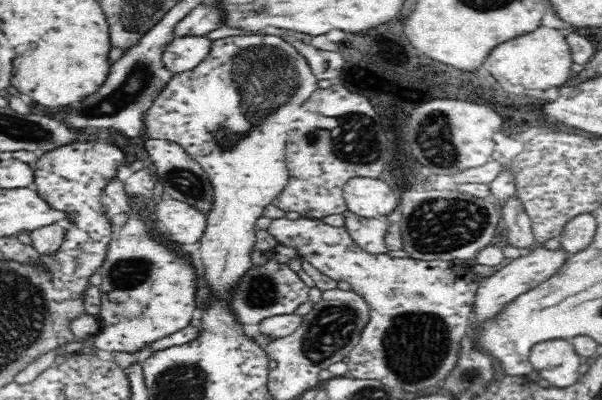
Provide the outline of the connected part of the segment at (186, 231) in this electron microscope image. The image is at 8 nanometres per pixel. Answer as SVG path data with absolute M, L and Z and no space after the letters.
M170 197L162 198L156 208L157 225L178 244L193 245L203 236L206 214L199 208Z

